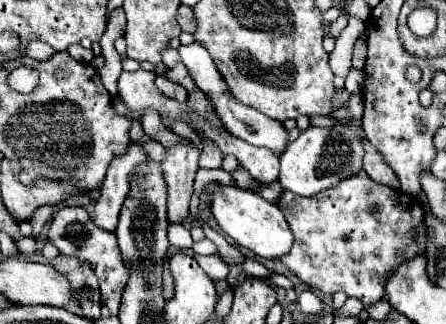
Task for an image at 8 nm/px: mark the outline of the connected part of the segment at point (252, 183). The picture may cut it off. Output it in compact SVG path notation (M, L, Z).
M238 166L238 168L232 172L232 178L234 178L234 182L236 182L238 186L248 188L248 190L254 190L254 192L260 192L260 190L266 186L266 184L254 180L254 178L248 174L248 170L244 170L242 166Z

